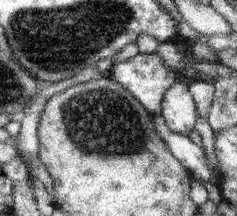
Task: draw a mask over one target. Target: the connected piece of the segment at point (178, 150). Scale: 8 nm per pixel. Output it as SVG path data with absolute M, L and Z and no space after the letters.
M162 114L155 115L157 130L173 151L173 154L189 169L193 177L200 181L211 182L213 176L211 167L207 162L204 147L196 145L187 135L180 135L170 131Z

